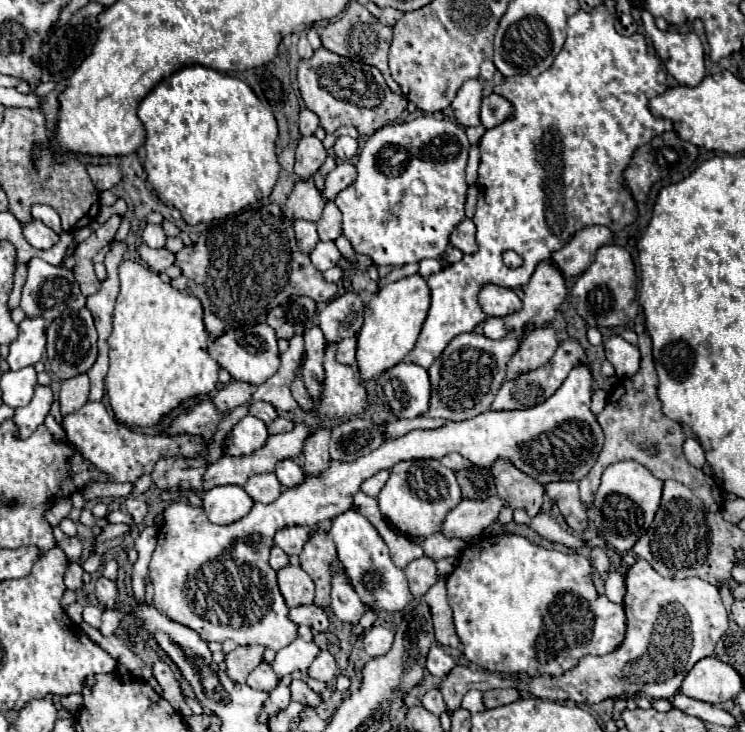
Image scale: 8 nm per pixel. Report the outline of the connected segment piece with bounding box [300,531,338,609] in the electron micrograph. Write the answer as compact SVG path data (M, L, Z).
M316 531L304 545L300 553L300 567L312 577L316 585L314 605L328 609L330 607L330 581L332 581L332 563L336 563L336 547L326 531Z

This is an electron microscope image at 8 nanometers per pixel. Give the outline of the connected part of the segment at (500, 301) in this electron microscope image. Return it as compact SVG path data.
M486 285L480 291L480 305L486 311L486 315L496 315L496 317L506 317L522 309L520 297L512 289L498 285Z

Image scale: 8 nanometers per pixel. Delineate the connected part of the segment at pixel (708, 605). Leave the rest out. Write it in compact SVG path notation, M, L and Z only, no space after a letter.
M644 559L626 571L628 591L624 597L624 609L628 619L628 631L622 645L604 657L582 657L574 669L562 673L562 677L530 677L530 681L492 675L490 671L470 671L468 667L454 667L448 677L436 685L440 689L446 711L454 713L460 707L462 697L470 689L526 689L534 697L550 701L574 701L574 703L600 703L618 695L644 693L650 699L670 699L678 693L686 673L696 661L714 655L714 645L728 629L728 615L722 605L718 589L698 577L666 579L658 575Z

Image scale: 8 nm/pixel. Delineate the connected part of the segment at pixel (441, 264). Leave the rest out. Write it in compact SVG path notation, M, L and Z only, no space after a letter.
M424 259L422 263L420 263L420 275L424 277L424 279L428 279L430 275L434 275L434 273L438 273L438 271L442 271L444 267L448 265L448 261L436 261L436 259Z

